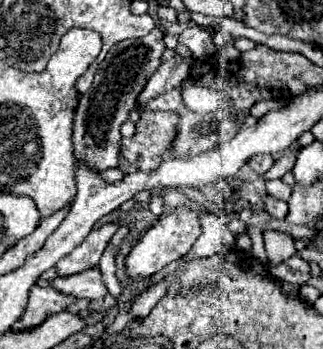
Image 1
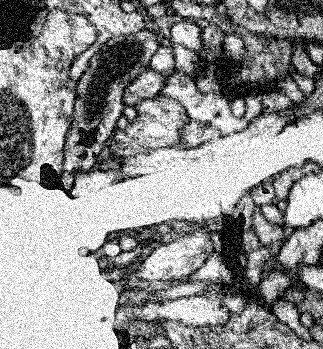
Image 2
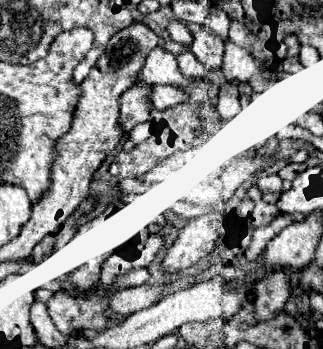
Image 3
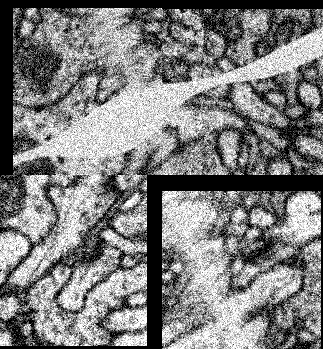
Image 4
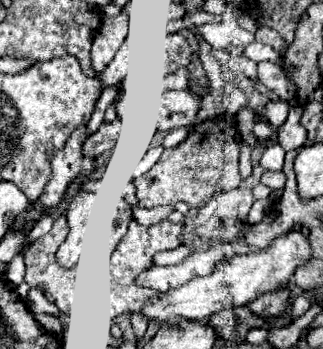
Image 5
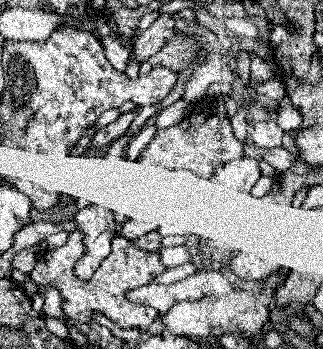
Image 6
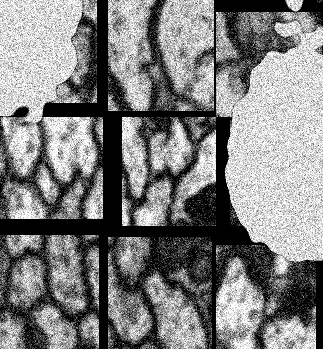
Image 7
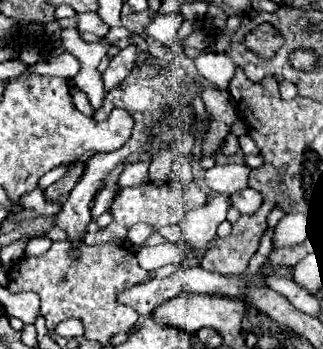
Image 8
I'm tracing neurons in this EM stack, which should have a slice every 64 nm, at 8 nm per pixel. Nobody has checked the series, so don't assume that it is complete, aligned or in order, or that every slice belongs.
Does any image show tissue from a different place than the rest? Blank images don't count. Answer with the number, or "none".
7

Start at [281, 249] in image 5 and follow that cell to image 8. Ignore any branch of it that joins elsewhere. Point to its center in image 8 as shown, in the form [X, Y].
[189, 312]

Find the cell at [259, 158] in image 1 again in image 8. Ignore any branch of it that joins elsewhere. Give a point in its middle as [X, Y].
[248, 201]

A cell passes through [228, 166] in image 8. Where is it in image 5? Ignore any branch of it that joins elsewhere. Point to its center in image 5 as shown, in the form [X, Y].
[272, 159]

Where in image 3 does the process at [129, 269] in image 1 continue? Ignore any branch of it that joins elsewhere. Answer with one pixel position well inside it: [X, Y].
[196, 241]

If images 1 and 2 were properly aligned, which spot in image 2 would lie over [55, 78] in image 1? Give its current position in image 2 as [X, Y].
[40, 60]

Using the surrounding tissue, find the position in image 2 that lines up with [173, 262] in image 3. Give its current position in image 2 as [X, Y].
[168, 266]

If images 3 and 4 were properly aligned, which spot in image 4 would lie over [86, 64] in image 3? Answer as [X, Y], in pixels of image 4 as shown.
[101, 93]

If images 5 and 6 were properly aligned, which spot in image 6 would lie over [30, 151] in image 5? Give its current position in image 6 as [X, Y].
[45, 139]

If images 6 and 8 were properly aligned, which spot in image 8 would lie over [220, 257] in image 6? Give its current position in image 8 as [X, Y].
[196, 253]

